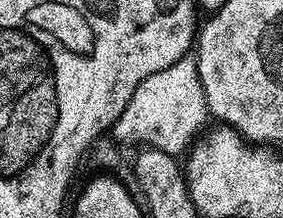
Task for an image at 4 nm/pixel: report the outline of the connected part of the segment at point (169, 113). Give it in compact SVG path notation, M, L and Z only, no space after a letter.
M186 55L171 63L171 67L163 67L163 71L147 75L147 79L135 87L127 107L123 107L123 113L113 124L111 137L117 143L126 141L132 147L150 145L180 158L198 140L199 134L206 128L208 117L209 108L205 105L203 87L199 83L197 58Z

